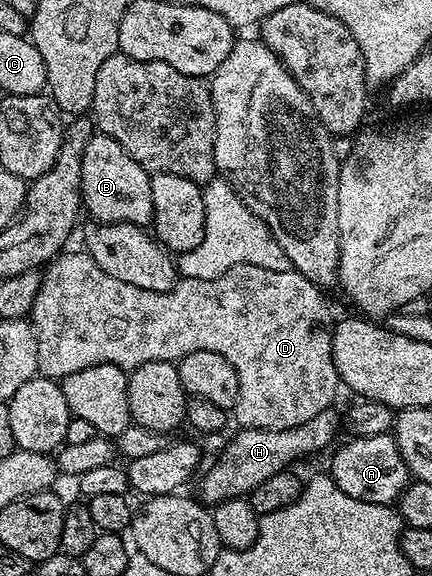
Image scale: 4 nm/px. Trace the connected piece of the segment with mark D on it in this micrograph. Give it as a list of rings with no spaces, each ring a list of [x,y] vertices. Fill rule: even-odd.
[[[59,253],[53,262],[49,263],[41,271],[42,283],[34,297],[34,303],[28,315],[29,321],[34,327],[34,336],[38,340],[38,374],[43,378],[61,380],[72,372],[80,372],[80,368],[88,368],[96,364],[116,364],[124,371],[131,371],[145,362],[173,362],[188,356],[188,352],[220,352],[232,368],[236,368],[240,380],[240,396],[238,405],[232,411],[232,418],[239,423],[239,427],[248,429],[286,429],[295,428],[312,420],[312,416],[319,415],[324,409],[335,405],[338,390],[340,391],[340,379],[336,372],[336,364],[332,356],[332,340],[334,339],[334,326],[330,322],[330,310],[322,299],[323,291],[314,283],[309,282],[299,270],[269,270],[268,268],[256,268],[256,264],[240,264],[234,266],[228,272],[224,272],[219,278],[212,280],[196,280],[195,278],[182,278],[174,283],[174,287],[168,292],[148,292],[144,288],[136,288],[136,284],[124,284],[124,280],[116,280],[108,276],[92,260],[89,254]]]

